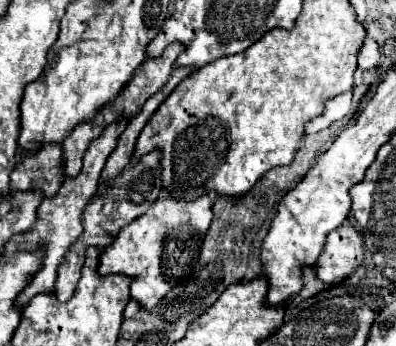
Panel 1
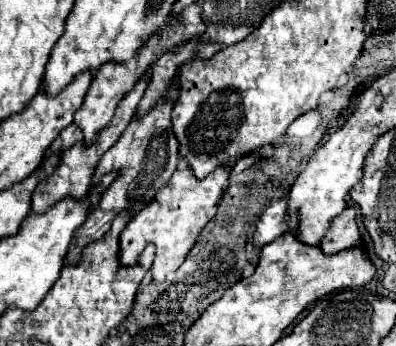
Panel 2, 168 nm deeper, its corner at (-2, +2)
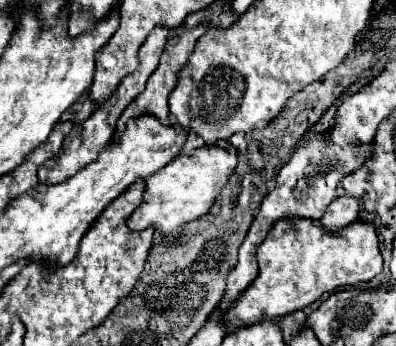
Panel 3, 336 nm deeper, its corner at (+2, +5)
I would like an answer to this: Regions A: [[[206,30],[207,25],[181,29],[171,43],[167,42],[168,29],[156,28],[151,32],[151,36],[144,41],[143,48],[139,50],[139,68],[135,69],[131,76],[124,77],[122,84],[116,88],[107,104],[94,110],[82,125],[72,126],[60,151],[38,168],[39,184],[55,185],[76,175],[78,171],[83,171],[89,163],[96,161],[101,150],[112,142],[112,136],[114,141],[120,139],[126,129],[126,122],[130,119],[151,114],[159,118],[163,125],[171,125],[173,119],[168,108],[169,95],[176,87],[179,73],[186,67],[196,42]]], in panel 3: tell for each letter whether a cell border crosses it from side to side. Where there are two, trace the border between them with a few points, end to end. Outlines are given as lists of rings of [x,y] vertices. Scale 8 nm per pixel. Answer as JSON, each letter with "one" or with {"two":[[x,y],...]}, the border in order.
{"A":{"two":[[167,42],[159,56],[158,64],[147,78],[145,86],[121,111],[113,135]]}}

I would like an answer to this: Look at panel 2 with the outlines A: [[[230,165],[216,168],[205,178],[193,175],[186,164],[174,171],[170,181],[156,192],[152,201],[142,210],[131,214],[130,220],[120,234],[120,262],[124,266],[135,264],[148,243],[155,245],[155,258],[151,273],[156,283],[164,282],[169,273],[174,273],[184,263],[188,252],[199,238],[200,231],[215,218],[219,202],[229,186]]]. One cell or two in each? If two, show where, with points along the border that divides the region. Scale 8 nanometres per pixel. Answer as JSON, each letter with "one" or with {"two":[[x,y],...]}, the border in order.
{"A":"one"}

